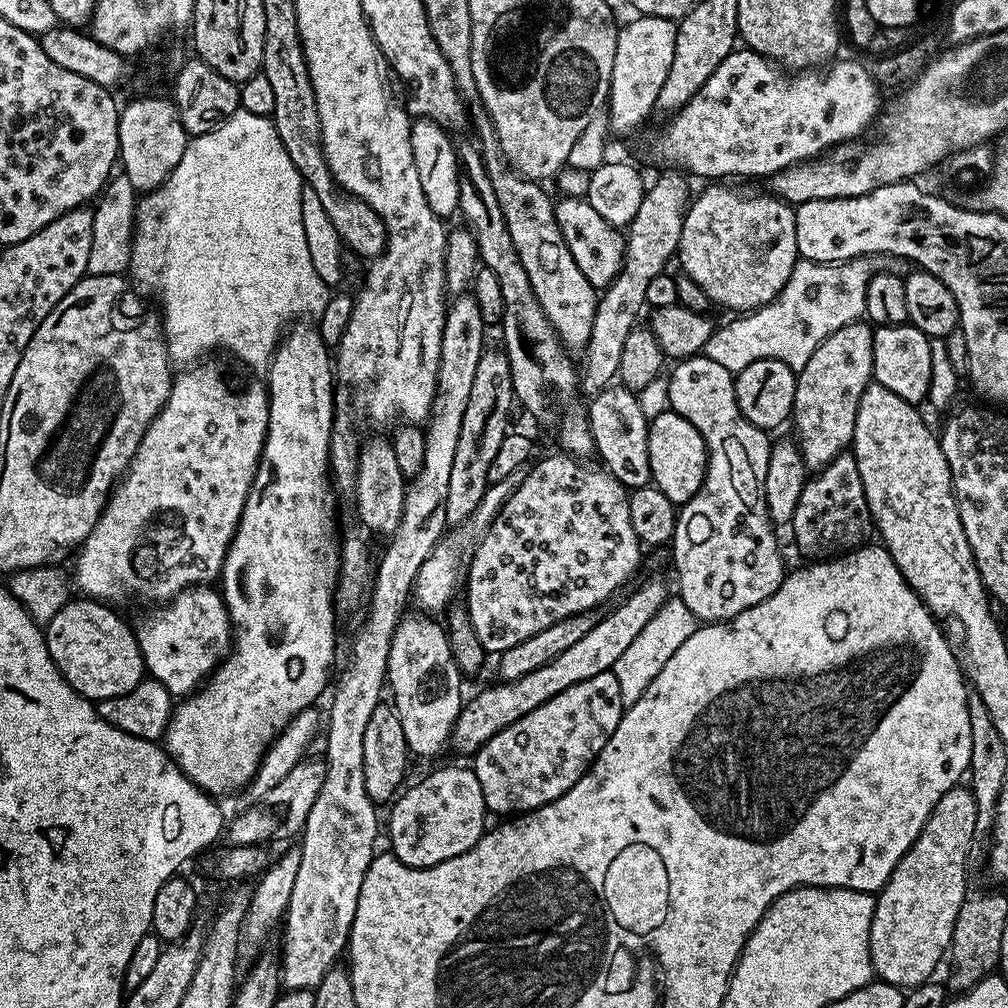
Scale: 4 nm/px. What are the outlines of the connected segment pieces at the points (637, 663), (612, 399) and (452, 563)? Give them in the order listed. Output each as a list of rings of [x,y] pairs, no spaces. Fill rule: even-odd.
[[[670,596],[666,603],[659,608],[658,614],[650,618],[646,626],[637,638],[631,642],[629,649],[618,658],[613,672],[618,678],[618,686],[621,687],[622,702],[625,707],[638,702],[638,699],[645,693],[646,687],[658,676],[671,655],[682,646],[682,642],[690,638],[698,627],[698,621],[693,611],[679,596]]]
[[[609,386],[591,397],[586,411],[588,425],[596,442],[595,453],[604,459],[602,464],[607,472],[617,476],[629,490],[652,483],[650,450],[648,449],[650,419],[643,414],[639,395],[623,386]]]
[[[524,468],[514,470],[514,474],[510,474],[506,478],[502,478],[502,482],[491,482],[485,491],[482,502],[478,504],[478,508],[470,514],[467,521],[459,527],[453,527],[451,531],[440,537],[439,544],[430,554],[430,558],[426,558],[426,562],[422,562],[422,570],[418,570],[416,575],[416,583],[414,585],[414,600],[421,604],[423,611],[428,614],[436,614],[432,612],[443,613],[456,599],[456,591],[461,591],[462,577],[466,572],[466,562],[471,561],[473,551],[481,538],[488,533],[488,528],[494,522],[494,518],[502,510],[502,506],[510,498],[510,494],[514,494],[514,490],[518,490],[518,486],[526,475]]]

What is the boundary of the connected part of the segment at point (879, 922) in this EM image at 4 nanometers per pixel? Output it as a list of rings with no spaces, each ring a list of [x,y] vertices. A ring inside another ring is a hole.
[[[957,786],[942,794],[926,826],[922,826],[922,834],[918,834],[914,846],[910,846],[910,850],[902,854],[898,866],[894,866],[894,874],[890,874],[890,878],[876,896],[874,918],[870,922],[870,958],[873,973],[883,983],[892,984],[901,990],[911,990],[931,981],[932,971],[951,949],[954,922],[958,918],[958,910],[970,884],[968,856],[972,852],[975,817],[976,803],[971,787]]]

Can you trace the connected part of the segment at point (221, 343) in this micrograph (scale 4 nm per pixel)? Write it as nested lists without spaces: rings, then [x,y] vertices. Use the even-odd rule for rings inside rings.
[[[238,110],[229,120],[222,121],[217,128],[191,137],[182,154],[182,162],[178,162],[178,166],[174,166],[172,173],[156,188],[145,191],[139,197],[136,205],[136,231],[132,233],[132,257],[128,262],[127,271],[132,272],[131,283],[145,297],[156,296],[155,303],[162,317],[164,343],[168,345],[168,355],[173,361],[196,362],[203,357],[200,356],[203,352],[208,352],[211,348],[225,348],[226,351],[233,352],[242,363],[264,370],[267,369],[272,354],[282,339],[282,330],[301,318],[318,318],[322,310],[326,310],[330,286],[314,270],[302,222],[304,186],[305,183],[301,180],[298,170],[294,170],[294,162],[290,162],[290,154],[286,154],[286,146],[282,146],[282,138],[278,138],[278,130],[272,125],[271,119]]]

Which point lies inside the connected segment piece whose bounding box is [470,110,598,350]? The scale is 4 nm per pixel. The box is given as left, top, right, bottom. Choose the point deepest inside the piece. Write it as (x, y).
(568, 299)

